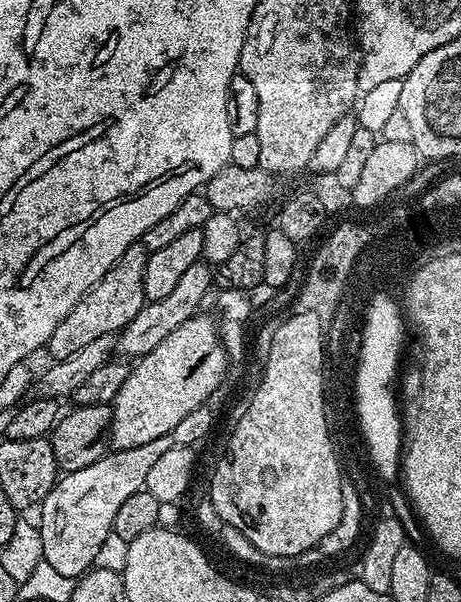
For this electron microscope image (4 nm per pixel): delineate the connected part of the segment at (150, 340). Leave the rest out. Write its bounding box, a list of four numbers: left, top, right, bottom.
[116,260,215,359]

